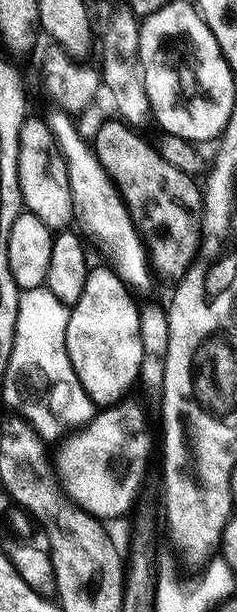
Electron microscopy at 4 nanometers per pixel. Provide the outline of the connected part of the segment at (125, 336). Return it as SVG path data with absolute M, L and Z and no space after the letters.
M107 265L92 266L87 272L85 289L70 308L65 341L69 361L89 398L100 408L118 404L119 399L139 379L143 360L140 304L131 300L132 292Z

